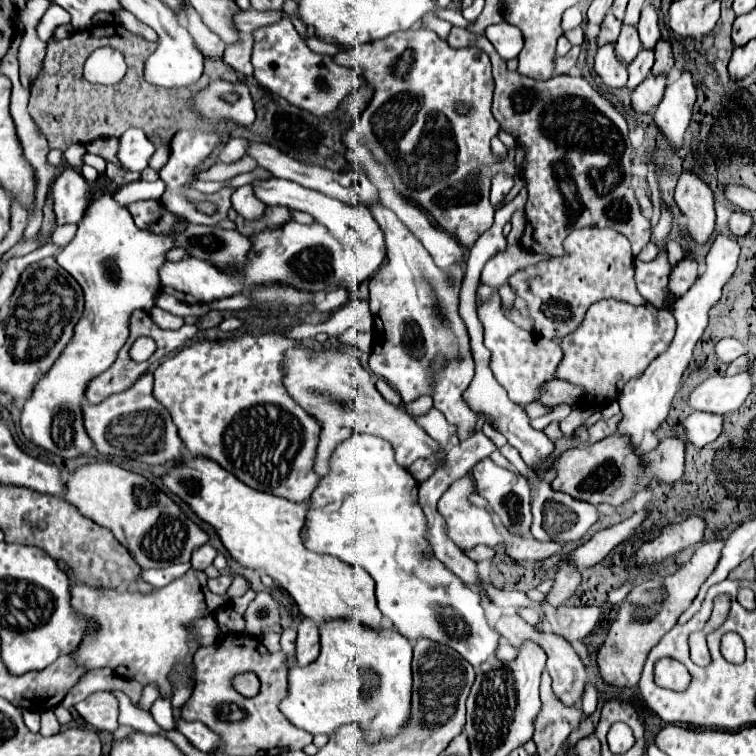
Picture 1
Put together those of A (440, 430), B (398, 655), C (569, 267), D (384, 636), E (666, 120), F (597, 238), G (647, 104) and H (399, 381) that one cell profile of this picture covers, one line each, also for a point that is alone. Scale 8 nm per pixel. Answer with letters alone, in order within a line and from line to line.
A
B D
C F
E
G
H

